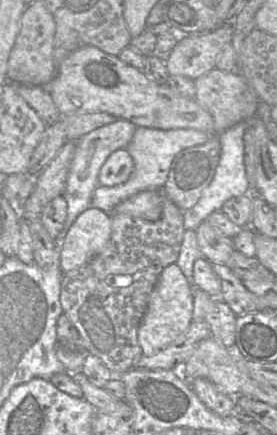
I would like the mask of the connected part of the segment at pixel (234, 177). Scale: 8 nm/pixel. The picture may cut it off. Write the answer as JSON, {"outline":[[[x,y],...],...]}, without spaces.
{"outline":[[[242,121],[219,134],[221,145],[219,163],[211,183],[204,190],[198,202],[192,208],[183,212],[185,230],[196,231],[198,226],[204,222],[211,213],[221,210],[227,200],[232,197],[250,194],[249,182],[244,165],[243,136],[246,129],[247,123]]]}

